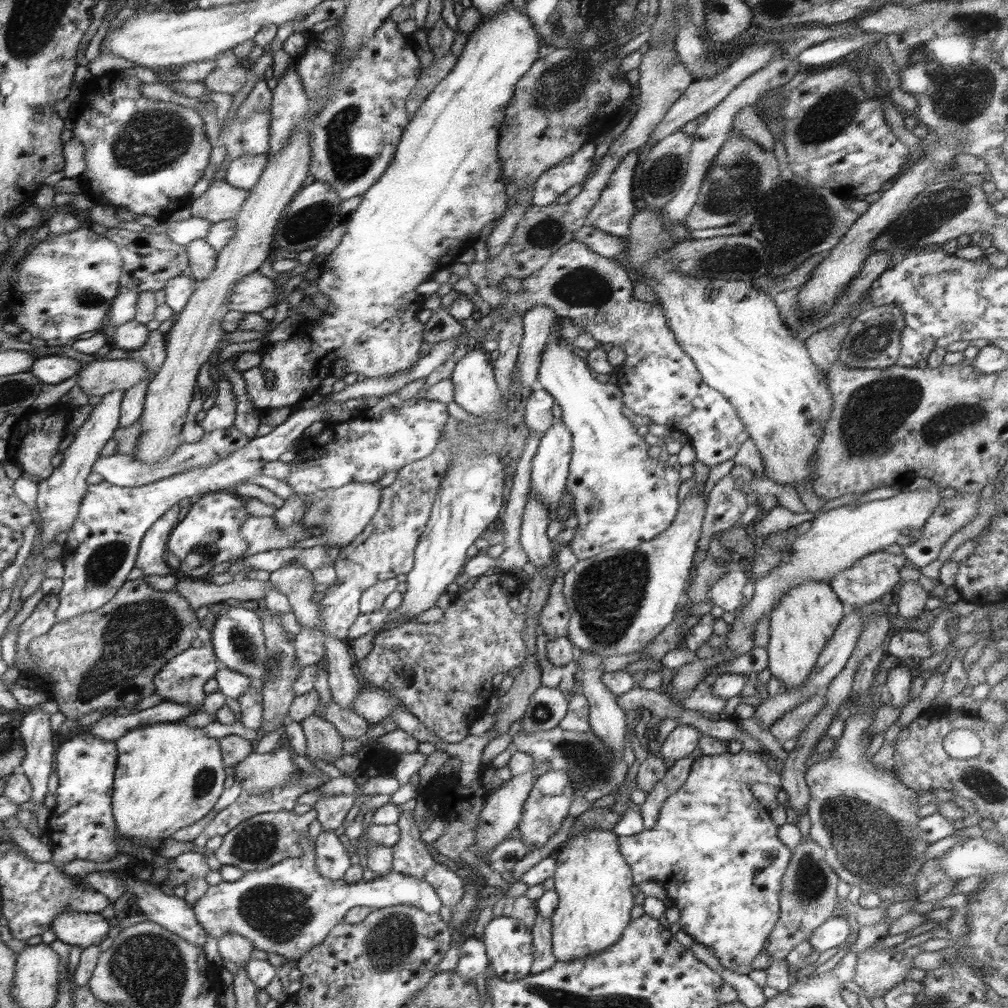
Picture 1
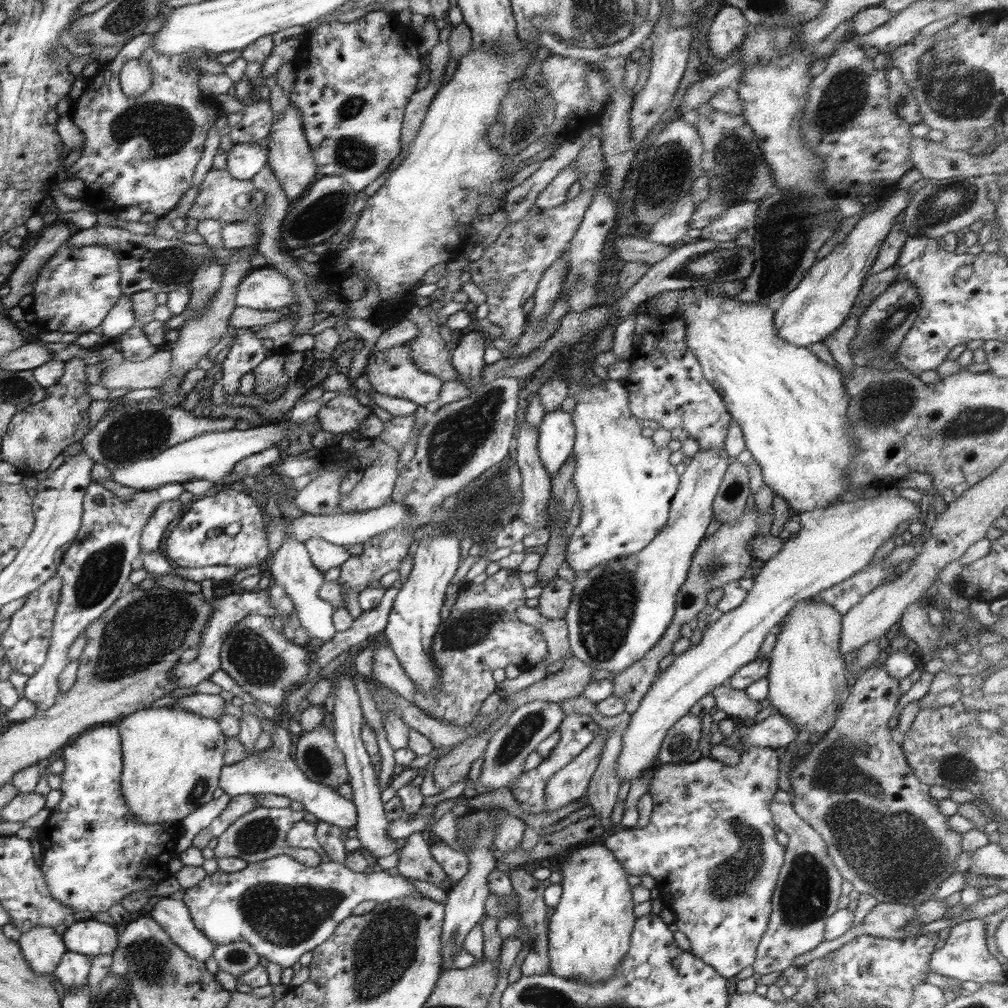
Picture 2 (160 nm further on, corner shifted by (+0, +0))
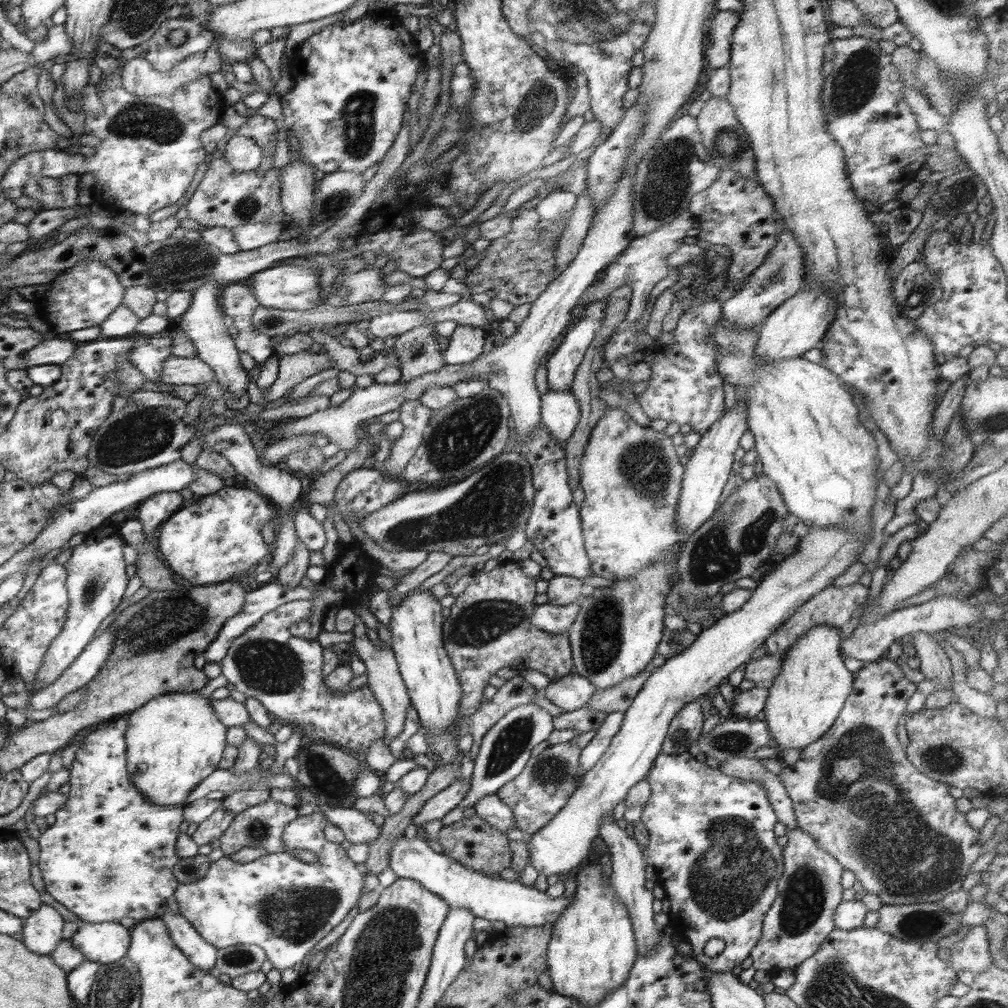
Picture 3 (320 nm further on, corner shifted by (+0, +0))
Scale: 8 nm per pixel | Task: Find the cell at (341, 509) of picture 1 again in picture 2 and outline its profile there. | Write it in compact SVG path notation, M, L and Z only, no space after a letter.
M374 444L380 451L380 460L364 470L364 477L348 495L341 494L344 513L355 513L378 508L391 501L392 493L398 479L398 450L388 444Z

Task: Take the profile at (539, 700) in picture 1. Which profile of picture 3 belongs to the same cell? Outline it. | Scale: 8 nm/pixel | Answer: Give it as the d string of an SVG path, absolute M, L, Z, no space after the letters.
M536 703L523 704L507 712L482 738L479 752L474 759L470 790L459 806L442 818L443 824L458 822L464 818L463 810L473 807L480 798L496 795L500 787L516 778L523 771L524 765L532 758L532 748L548 740L554 729L553 716Z

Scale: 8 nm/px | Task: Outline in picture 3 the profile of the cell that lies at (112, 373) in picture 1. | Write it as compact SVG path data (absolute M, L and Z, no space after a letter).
M171 354L161 372L161 382L170 385L198 385L214 380L215 372L200 358L182 358Z

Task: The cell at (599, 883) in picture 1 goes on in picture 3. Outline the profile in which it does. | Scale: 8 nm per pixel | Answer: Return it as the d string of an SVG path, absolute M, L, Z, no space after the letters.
M606 860L596 861L592 866L580 868L572 874L572 877L576 880L576 892L572 896L574 903L568 904L564 913L556 918L553 924L554 931L547 947L546 971L553 984L553 992L574 998L584 1007L594 1007L600 1004L607 994L626 982L636 961L636 938L628 909L620 899L616 899L609 863Z

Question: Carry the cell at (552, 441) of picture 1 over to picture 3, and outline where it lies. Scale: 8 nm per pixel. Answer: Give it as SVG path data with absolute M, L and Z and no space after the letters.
M548 390L541 396L541 422L554 442L564 444L570 440L580 416L578 400L571 390Z

